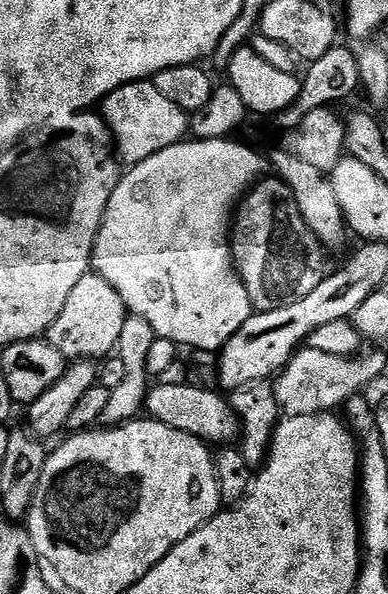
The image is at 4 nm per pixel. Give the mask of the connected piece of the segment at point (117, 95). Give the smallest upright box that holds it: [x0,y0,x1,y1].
[100,80,188,166]

